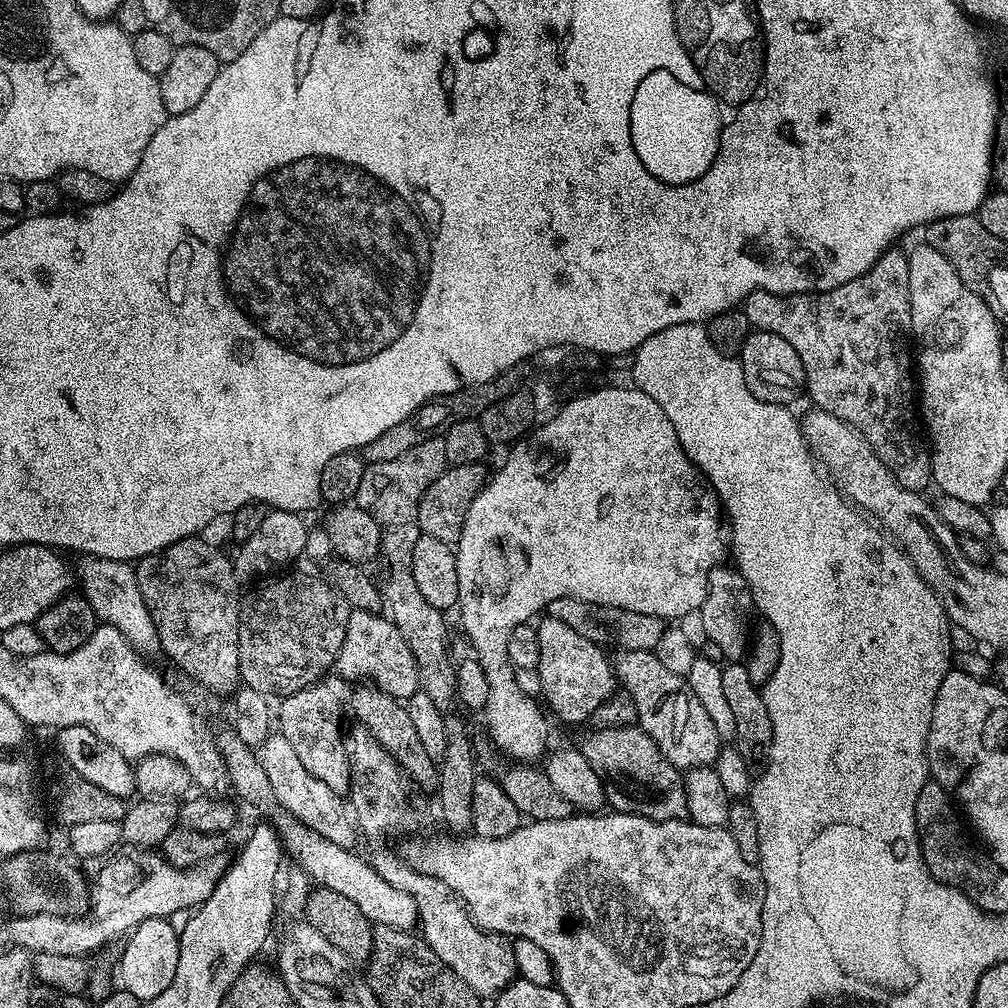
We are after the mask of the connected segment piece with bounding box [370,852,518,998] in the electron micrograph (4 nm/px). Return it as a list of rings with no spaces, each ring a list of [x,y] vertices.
[[[392,852],[378,853],[376,857],[371,857],[370,863],[382,878],[386,878],[386,882],[390,882],[390,886],[394,886],[398,890],[406,890],[406,894],[410,894],[410,898],[414,898],[419,935],[430,946],[430,950],[434,950],[434,954],[438,954],[442,963],[450,966],[450,970],[454,970],[454,974],[458,974],[458,978],[462,978],[462,982],[466,982],[466,986],[470,986],[470,990],[474,990],[477,996],[495,998],[507,984],[517,979],[518,973],[512,953],[512,944],[505,937],[498,936],[494,932],[486,932],[478,927],[472,917],[468,915],[467,908],[458,899],[456,893],[451,892],[441,880],[416,871],[405,861],[404,865]]]

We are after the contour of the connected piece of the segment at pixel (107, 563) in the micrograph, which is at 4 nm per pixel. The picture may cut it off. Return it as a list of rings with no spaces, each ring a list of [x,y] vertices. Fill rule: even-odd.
[[[85,556],[79,562],[78,584],[84,587],[81,588],[82,594],[90,602],[97,621],[122,630],[130,646],[134,646],[137,652],[149,654],[148,652],[157,651],[160,648],[160,639],[150,618],[150,610],[146,610],[135,567],[126,560],[107,560],[97,556]]]

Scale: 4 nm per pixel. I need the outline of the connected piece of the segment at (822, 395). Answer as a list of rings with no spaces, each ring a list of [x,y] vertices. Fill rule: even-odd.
[[[896,246],[889,248],[881,254],[878,262],[874,262],[874,266],[870,266],[870,270],[866,270],[866,274],[825,292],[794,292],[787,296],[766,290],[751,292],[744,300],[742,311],[753,329],[778,334],[778,338],[786,338],[786,342],[798,350],[798,358],[802,358],[804,367],[806,396],[816,403],[813,405],[857,428],[866,442],[870,442],[874,454],[882,458],[890,474],[894,474],[906,490],[923,493],[924,487],[933,483],[932,454],[918,427],[914,356],[908,353],[912,330],[910,266],[908,252],[899,252],[898,249]]]

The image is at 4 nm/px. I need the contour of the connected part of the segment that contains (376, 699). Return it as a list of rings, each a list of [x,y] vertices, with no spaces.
[[[364,682],[357,688],[360,689],[352,696],[350,712],[353,712],[360,719],[360,724],[364,727],[361,729],[366,730],[367,735],[373,736],[417,785],[419,785],[418,783],[428,784],[428,786],[435,785],[438,779],[437,765],[430,758],[430,754],[426,754],[422,741],[418,739],[414,725],[410,722],[407,707],[401,701],[394,699],[390,694],[386,694],[376,687],[375,684]]]

